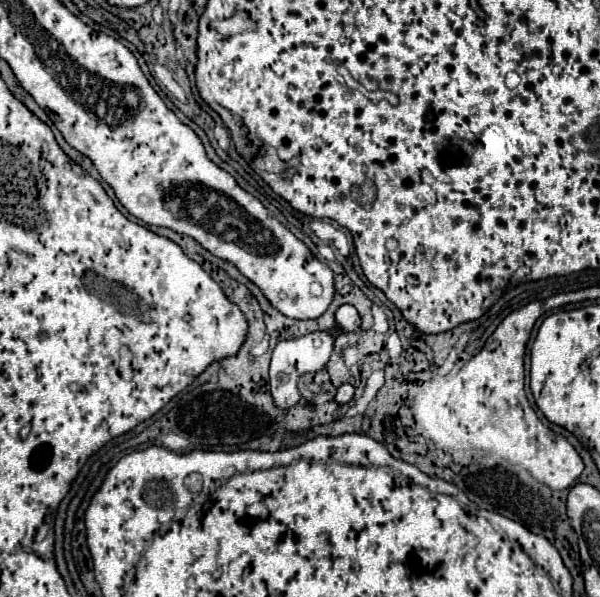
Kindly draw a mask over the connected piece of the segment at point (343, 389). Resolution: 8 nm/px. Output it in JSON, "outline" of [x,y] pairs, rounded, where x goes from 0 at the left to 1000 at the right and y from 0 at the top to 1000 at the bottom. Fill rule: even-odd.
{"outline":[[[572,643],[562,653],[557,670],[563,677],[577,677],[588,670],[590,663],[590,648],[583,643]]]}

